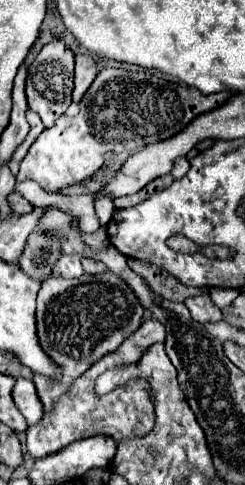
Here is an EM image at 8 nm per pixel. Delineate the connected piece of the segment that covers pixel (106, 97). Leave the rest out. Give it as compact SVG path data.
M102 68L92 82L92 86L86 90L82 98L80 112L76 116L60 116L52 128L46 128L36 142L30 146L28 154L20 162L20 172L16 180L36 180L46 192L60 192L66 186L72 186L76 182L84 182L90 178L106 160L114 158L114 154L120 152L138 152L148 144L172 138L178 134L190 120L194 120L198 114L218 108L228 94L210 94L204 96L196 92L194 88L184 86L178 78L172 78L170 74L162 74L158 70L120 70L120 68Z

